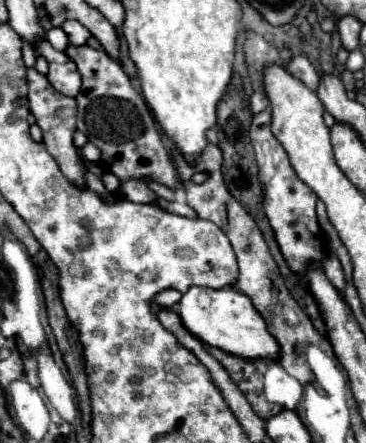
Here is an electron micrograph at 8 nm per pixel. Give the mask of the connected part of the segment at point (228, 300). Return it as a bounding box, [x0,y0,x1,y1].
[178,287,280,361]

